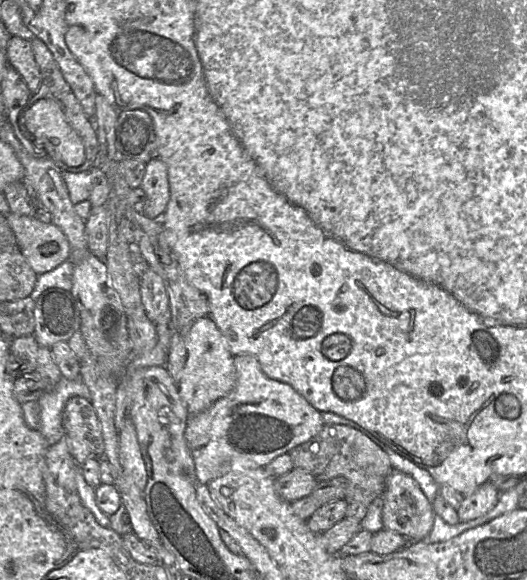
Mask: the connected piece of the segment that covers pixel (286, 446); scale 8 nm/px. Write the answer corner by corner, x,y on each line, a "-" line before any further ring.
254,355
234,356
234,365
235,388
207,410
187,418
184,436
199,484
230,470
264,468
277,456
316,436
324,425
321,412
290,385
267,377

